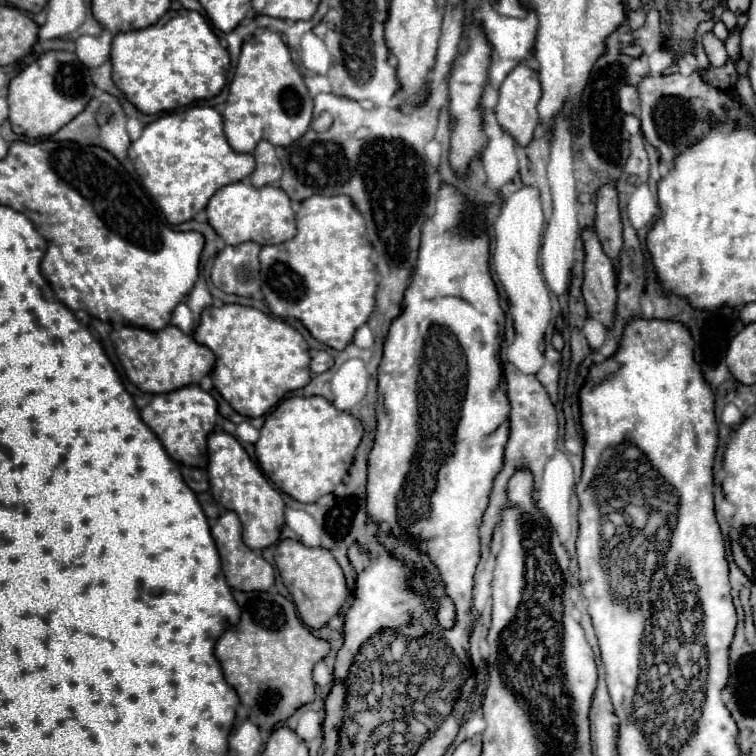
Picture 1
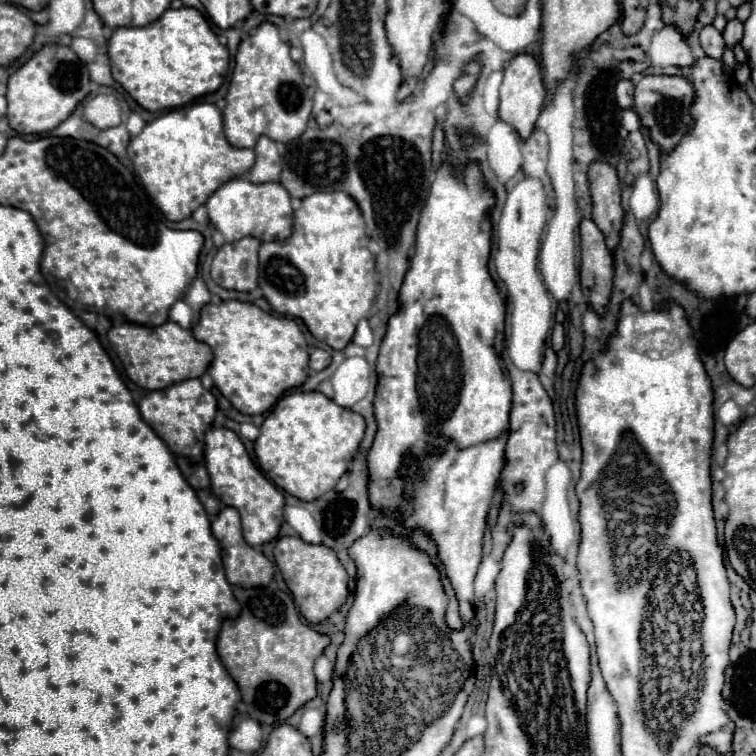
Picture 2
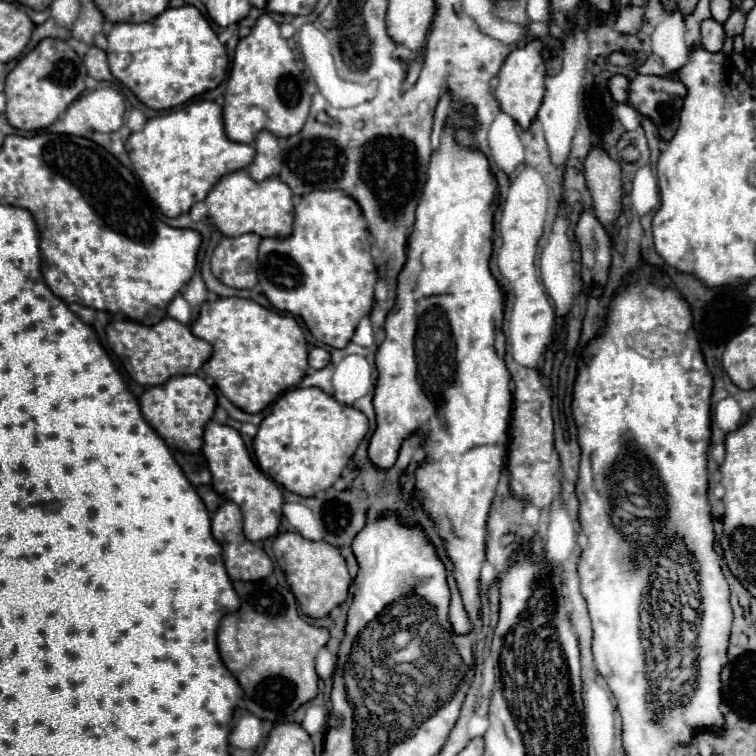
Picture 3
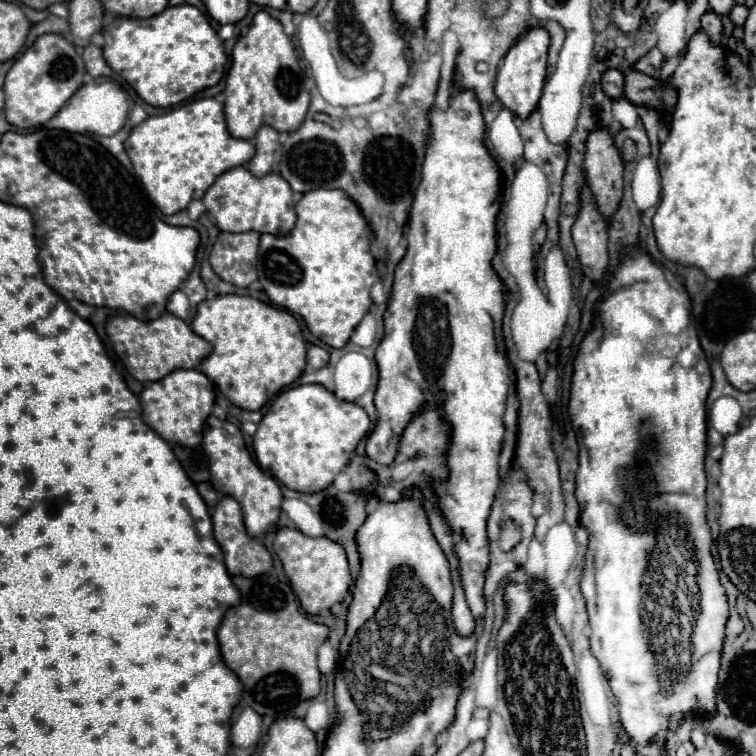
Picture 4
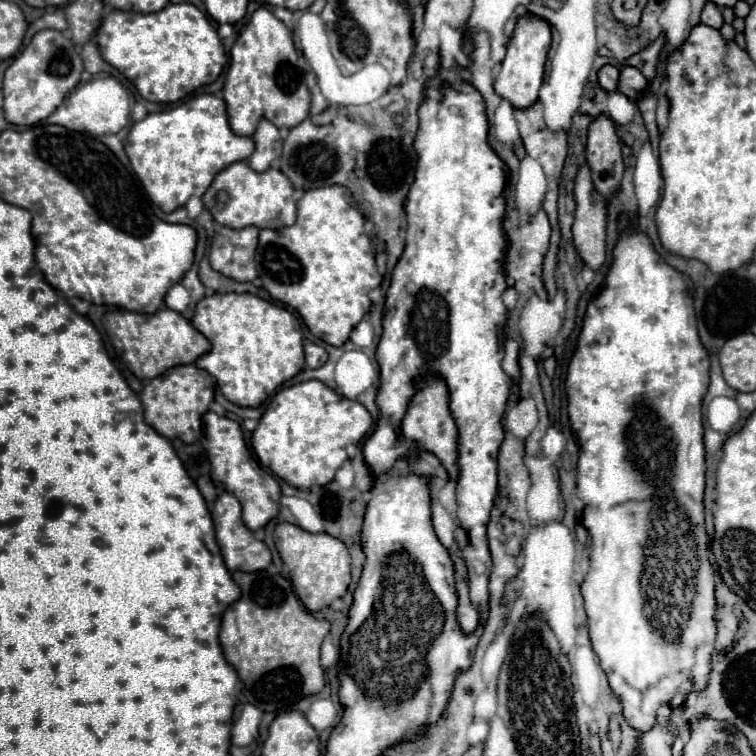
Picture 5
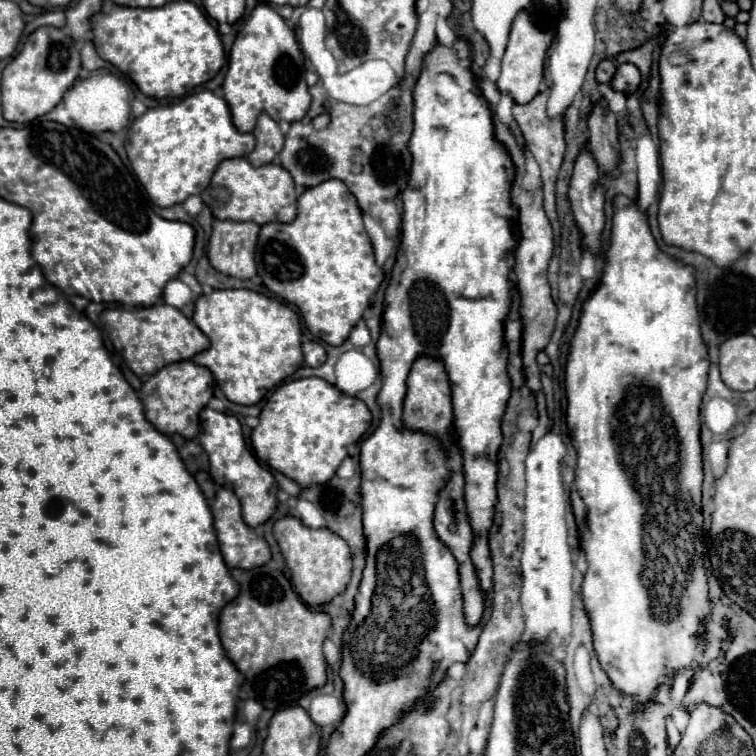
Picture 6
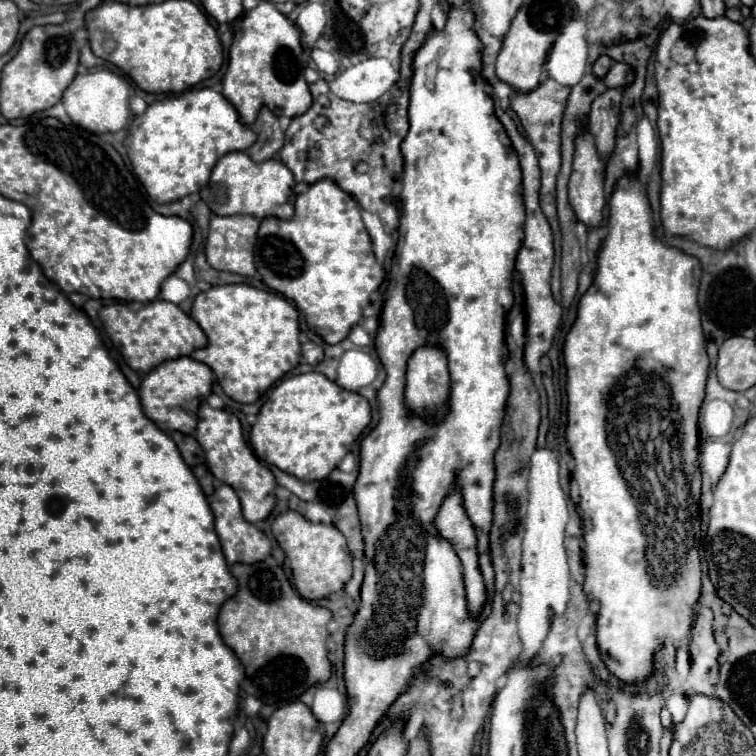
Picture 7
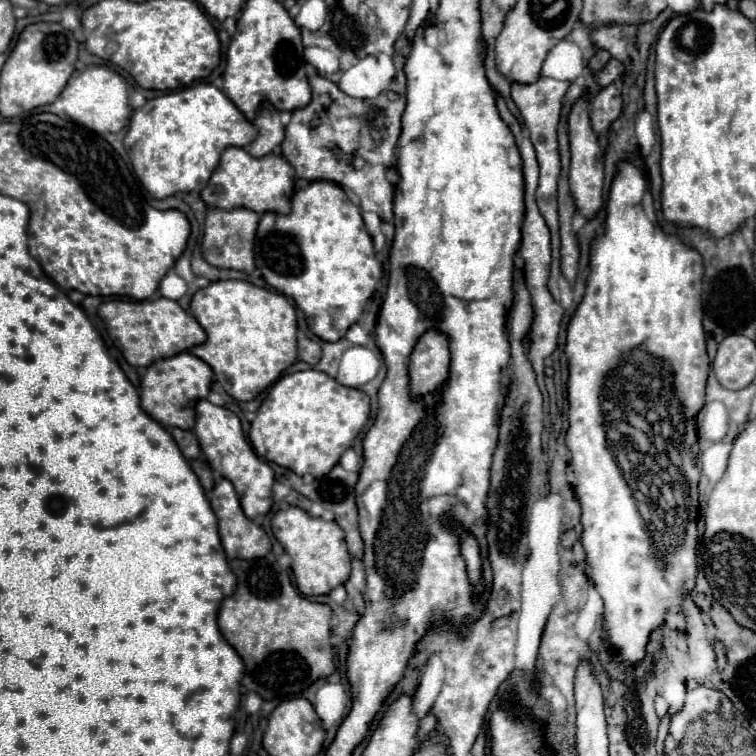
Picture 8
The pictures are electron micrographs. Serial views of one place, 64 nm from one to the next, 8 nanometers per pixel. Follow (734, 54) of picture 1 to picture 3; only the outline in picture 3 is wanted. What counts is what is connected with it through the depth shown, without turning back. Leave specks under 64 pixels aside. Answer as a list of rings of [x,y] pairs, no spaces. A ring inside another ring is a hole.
[[[734,8],[730,18],[726,20],[724,24],[724,30],[728,36],[736,36],[736,34],[742,34],[744,30],[744,20],[746,20],[746,14],[740,10],[740,8]]]

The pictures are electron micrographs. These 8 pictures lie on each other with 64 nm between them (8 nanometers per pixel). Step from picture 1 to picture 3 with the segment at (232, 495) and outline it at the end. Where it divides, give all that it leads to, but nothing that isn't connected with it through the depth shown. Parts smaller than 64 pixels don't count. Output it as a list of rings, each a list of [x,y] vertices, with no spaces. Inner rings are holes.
[[[210,420],[204,428],[204,446],[202,452],[208,460],[208,468],[212,472],[212,488],[224,498],[232,500],[240,506],[244,516],[244,534],[252,542],[262,542],[264,538],[276,536],[278,532],[278,502],[280,508],[284,504],[280,488],[274,484],[272,478],[268,478],[262,470],[256,468],[252,462],[244,440],[238,430],[226,424],[218,424]]]

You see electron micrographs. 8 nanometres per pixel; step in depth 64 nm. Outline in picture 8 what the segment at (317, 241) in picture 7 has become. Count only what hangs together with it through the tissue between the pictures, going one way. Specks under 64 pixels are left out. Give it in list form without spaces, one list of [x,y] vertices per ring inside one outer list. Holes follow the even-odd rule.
[[[328,180],[310,182],[306,188],[298,190],[292,196],[292,212],[290,214],[276,214],[264,212],[258,224],[258,234],[254,242],[256,266],[260,268],[264,280],[290,296],[296,306],[306,314],[308,328],[322,340],[336,342],[340,340],[346,330],[358,322],[368,298],[374,294],[376,284],[382,278],[380,262],[376,260],[372,238],[364,226],[360,208],[346,196],[346,192]]]

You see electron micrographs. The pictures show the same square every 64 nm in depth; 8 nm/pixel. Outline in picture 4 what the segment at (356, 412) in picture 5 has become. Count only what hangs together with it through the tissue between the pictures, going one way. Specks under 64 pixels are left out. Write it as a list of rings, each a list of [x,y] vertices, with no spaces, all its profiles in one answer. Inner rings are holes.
[[[304,384],[286,388],[274,398],[270,410],[258,424],[252,448],[256,452],[260,468],[272,474],[276,480],[298,492],[318,492],[332,484],[334,476],[348,464],[350,452],[358,446],[358,442],[362,440],[362,436],[366,436],[368,430],[370,430],[370,418],[364,408],[360,408],[354,402],[336,400],[336,396],[320,384]]]

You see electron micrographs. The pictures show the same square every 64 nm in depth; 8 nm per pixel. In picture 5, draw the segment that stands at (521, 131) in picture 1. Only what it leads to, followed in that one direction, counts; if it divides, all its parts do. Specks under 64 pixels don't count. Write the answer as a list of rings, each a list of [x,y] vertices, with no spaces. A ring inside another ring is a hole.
[[[524,14],[516,20],[514,34],[510,38],[506,56],[502,60],[502,70],[494,82],[494,90],[512,102],[514,108],[528,108],[538,100],[538,90],[544,80],[544,64],[546,64],[546,54],[550,48],[552,32],[550,32],[550,22],[534,16],[534,14]]]

